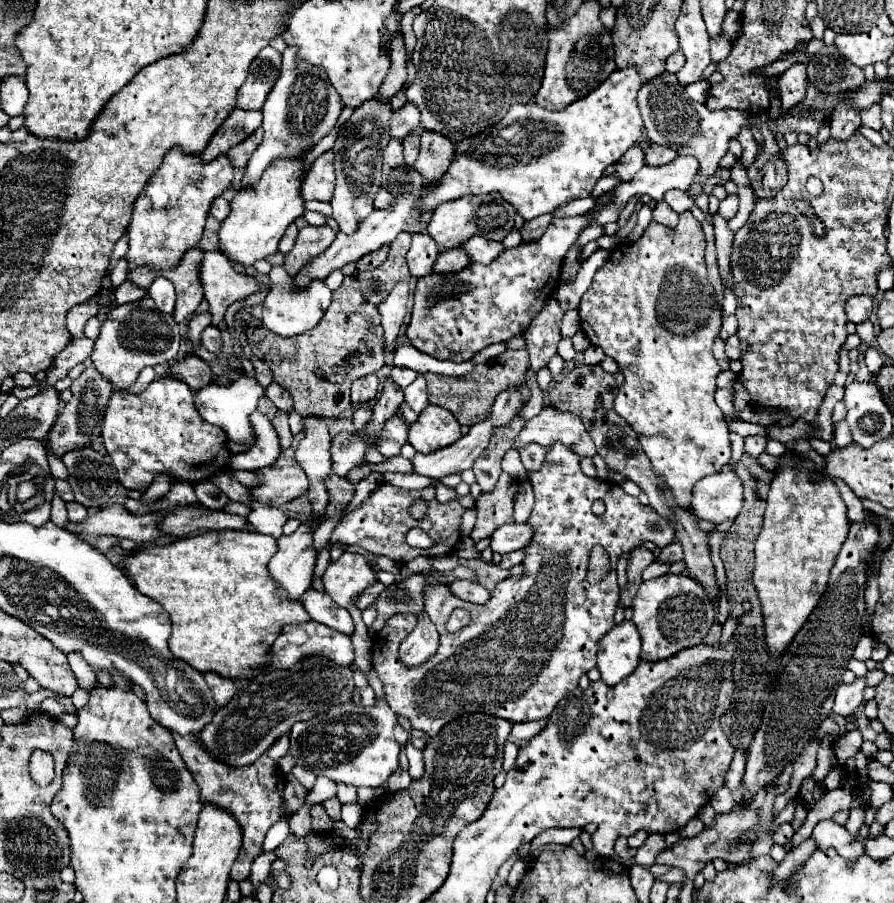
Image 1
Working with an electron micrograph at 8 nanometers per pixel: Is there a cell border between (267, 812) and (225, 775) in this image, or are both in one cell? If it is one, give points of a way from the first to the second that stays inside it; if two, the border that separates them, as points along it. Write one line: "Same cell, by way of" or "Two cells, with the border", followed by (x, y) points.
Same cell, by way of (228, 781)

